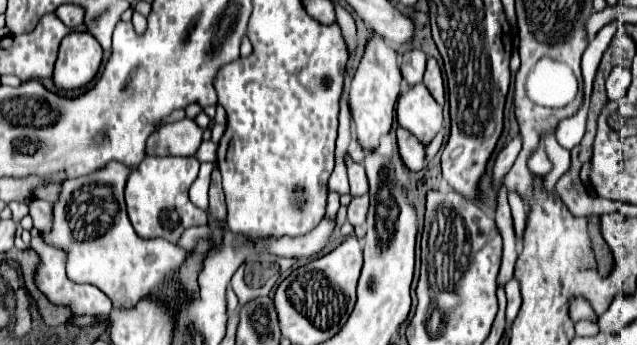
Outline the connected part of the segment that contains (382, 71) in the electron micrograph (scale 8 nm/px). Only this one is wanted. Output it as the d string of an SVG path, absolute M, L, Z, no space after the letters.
M372 32L372 36L366 42L364 56L350 84L350 110L356 124L354 136L366 152L374 150L378 146L378 140L390 132L394 122L396 100L400 94L400 84L402 84L402 72L398 64L398 52L390 44L386 44L386 40L380 34Z

